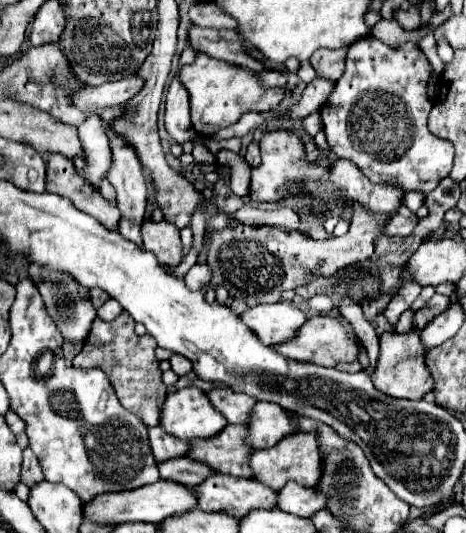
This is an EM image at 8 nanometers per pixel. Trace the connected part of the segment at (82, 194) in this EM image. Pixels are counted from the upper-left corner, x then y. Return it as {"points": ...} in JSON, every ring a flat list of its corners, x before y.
{"points":[[49,154,47,190,71,200,71,204,77,210,97,218,107,230,117,230,119,226,117,204,105,200,95,186,91,186,83,176,79,176,69,158,59,154]]}

